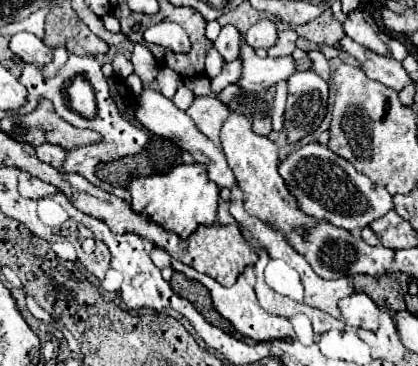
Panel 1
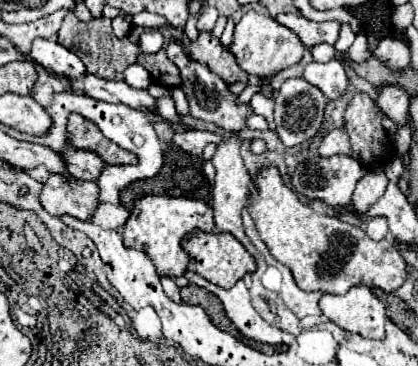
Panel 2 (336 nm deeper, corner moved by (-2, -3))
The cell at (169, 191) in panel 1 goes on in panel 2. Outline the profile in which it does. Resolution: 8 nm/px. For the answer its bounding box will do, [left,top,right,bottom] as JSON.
[124,196,214,278]

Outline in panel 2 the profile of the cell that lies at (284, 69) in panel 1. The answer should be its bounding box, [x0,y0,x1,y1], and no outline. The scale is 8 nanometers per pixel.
[304,60,350,100]

